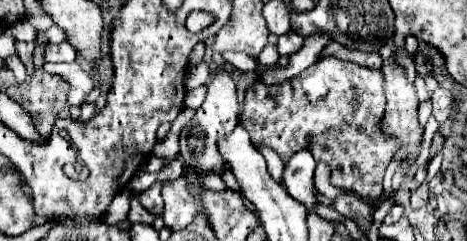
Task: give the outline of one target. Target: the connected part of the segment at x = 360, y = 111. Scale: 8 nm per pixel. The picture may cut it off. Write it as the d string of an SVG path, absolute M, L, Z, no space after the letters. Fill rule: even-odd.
M327 56L327 58L321 58L317 64L309 66L307 70L303 70L297 78L281 84L281 86L265 86L265 84L253 84L247 92L245 92L245 102L243 102L243 112L241 112L241 124L243 128L249 132L251 140L255 146L269 146L273 148L283 162L287 162L297 150L301 148L307 148L313 158L317 162L325 162L331 166L333 174L331 174L331 184L337 186L337 188L343 188L343 190L351 190L355 194L359 194L361 198L379 198L381 192L383 192L383 174L385 174L385 168L389 166L389 162L393 160L393 154L397 150L397 144L395 142L389 142L381 132L379 132L379 122L381 122L381 116L385 112L385 96L383 96L383 74L381 70L373 70L373 68L363 68L359 64L353 64L353 62L345 62L345 60L339 60L339 58L333 58L333 56Z

